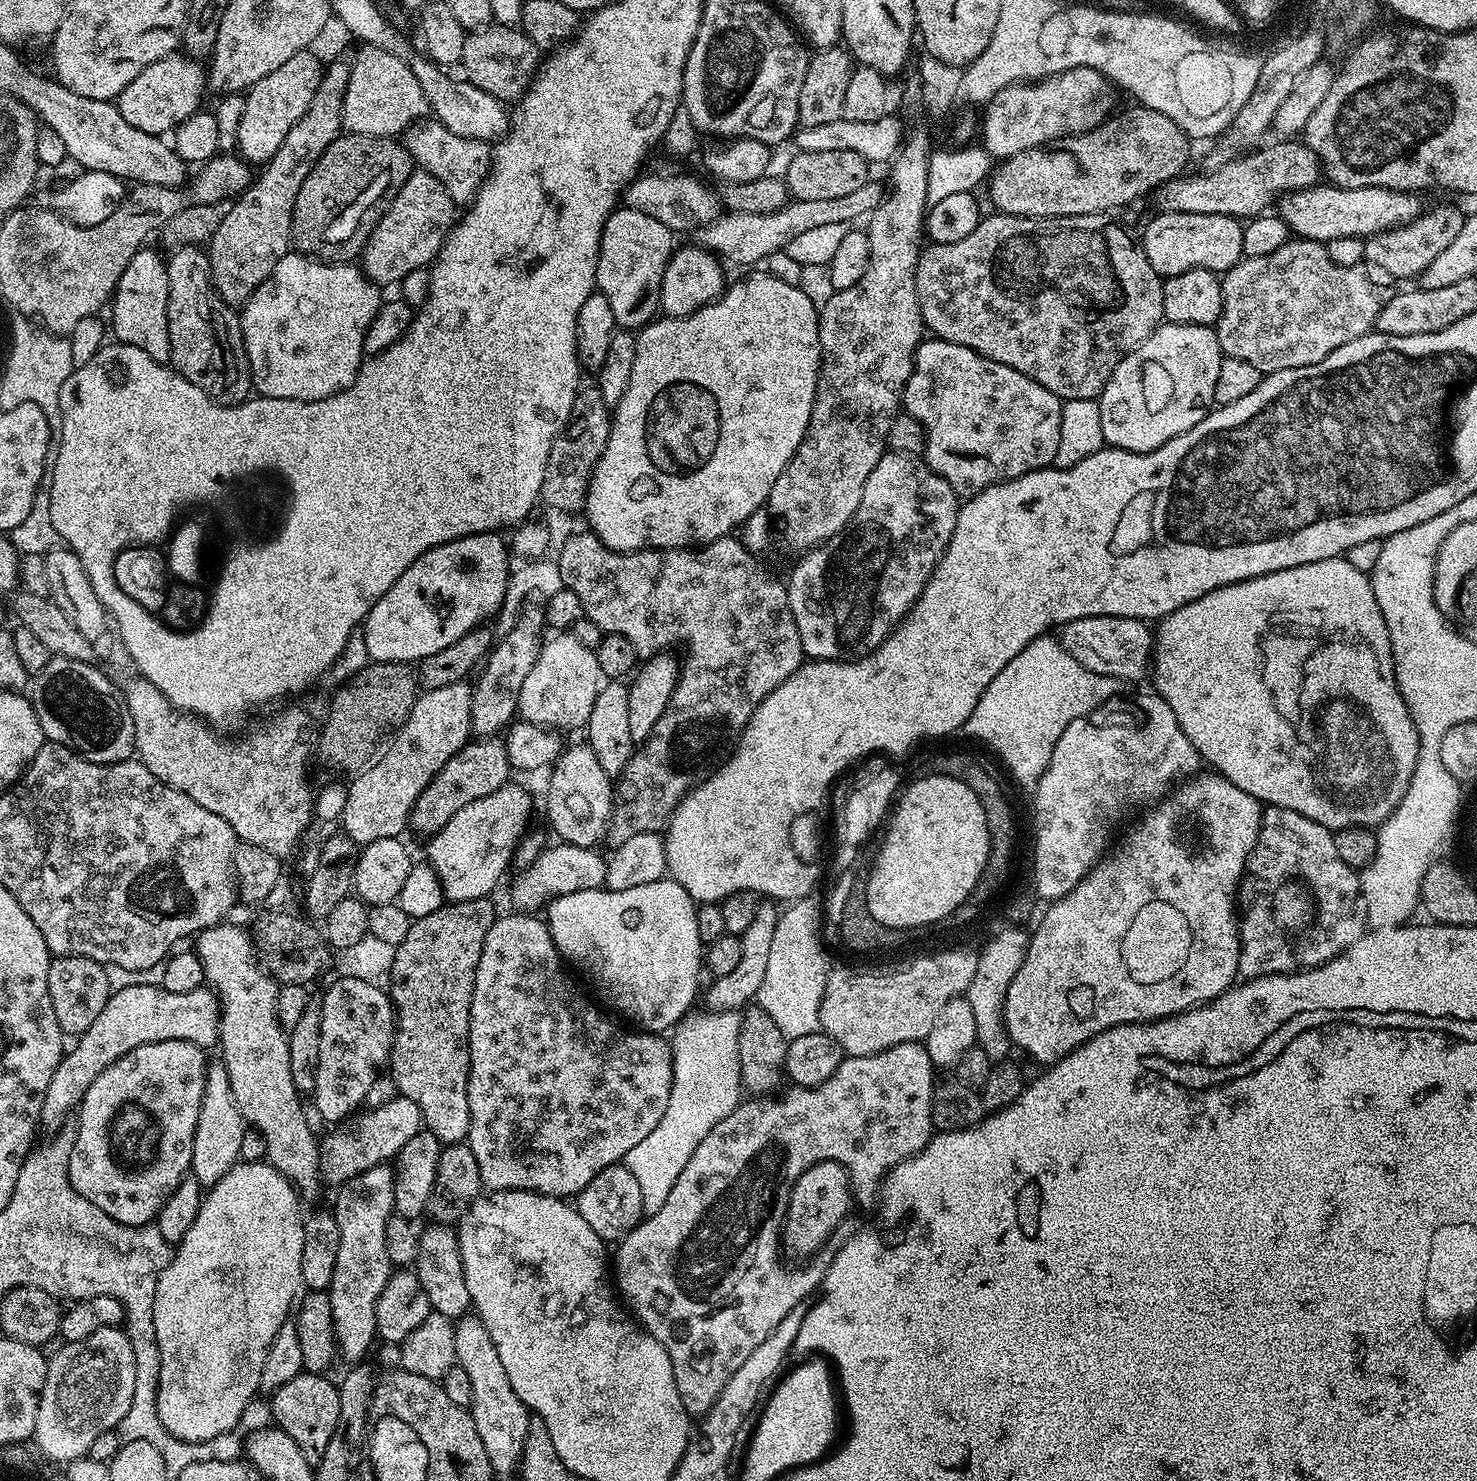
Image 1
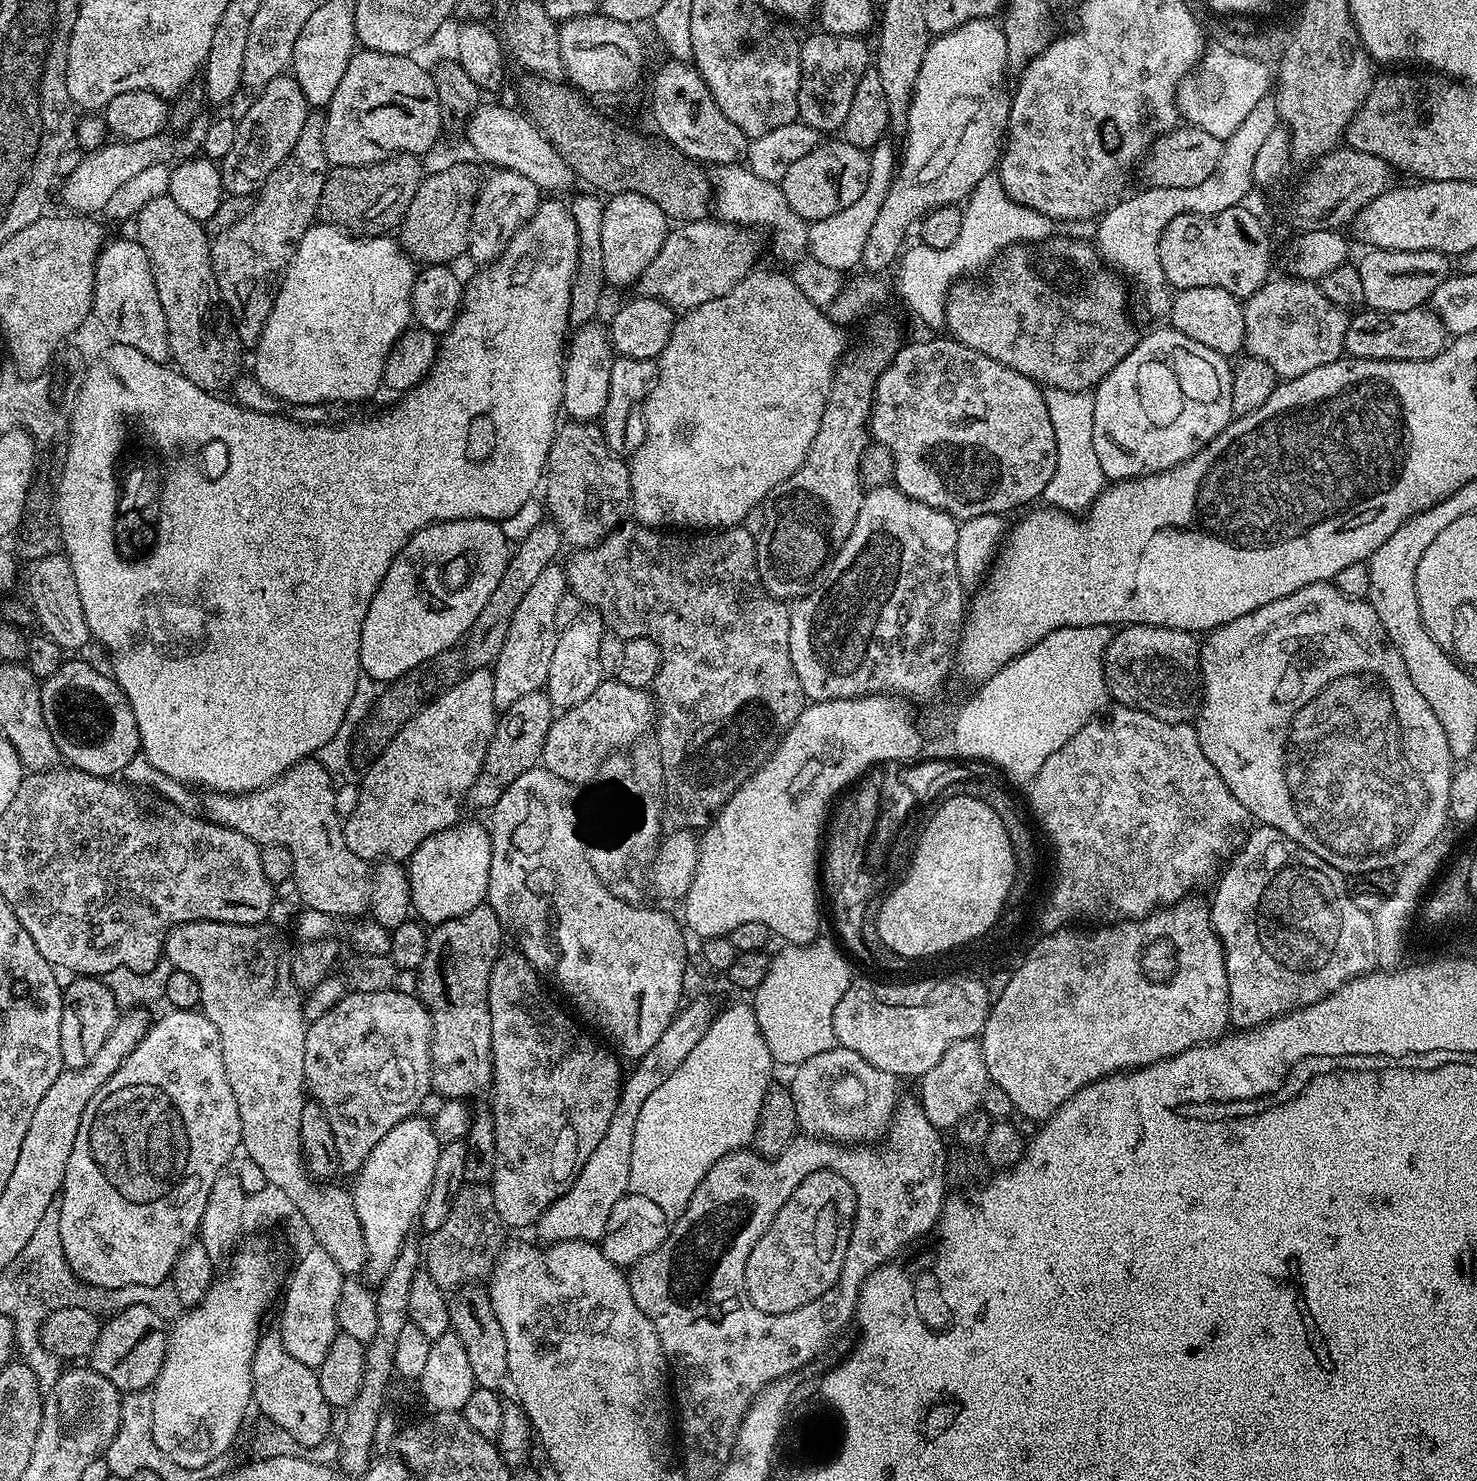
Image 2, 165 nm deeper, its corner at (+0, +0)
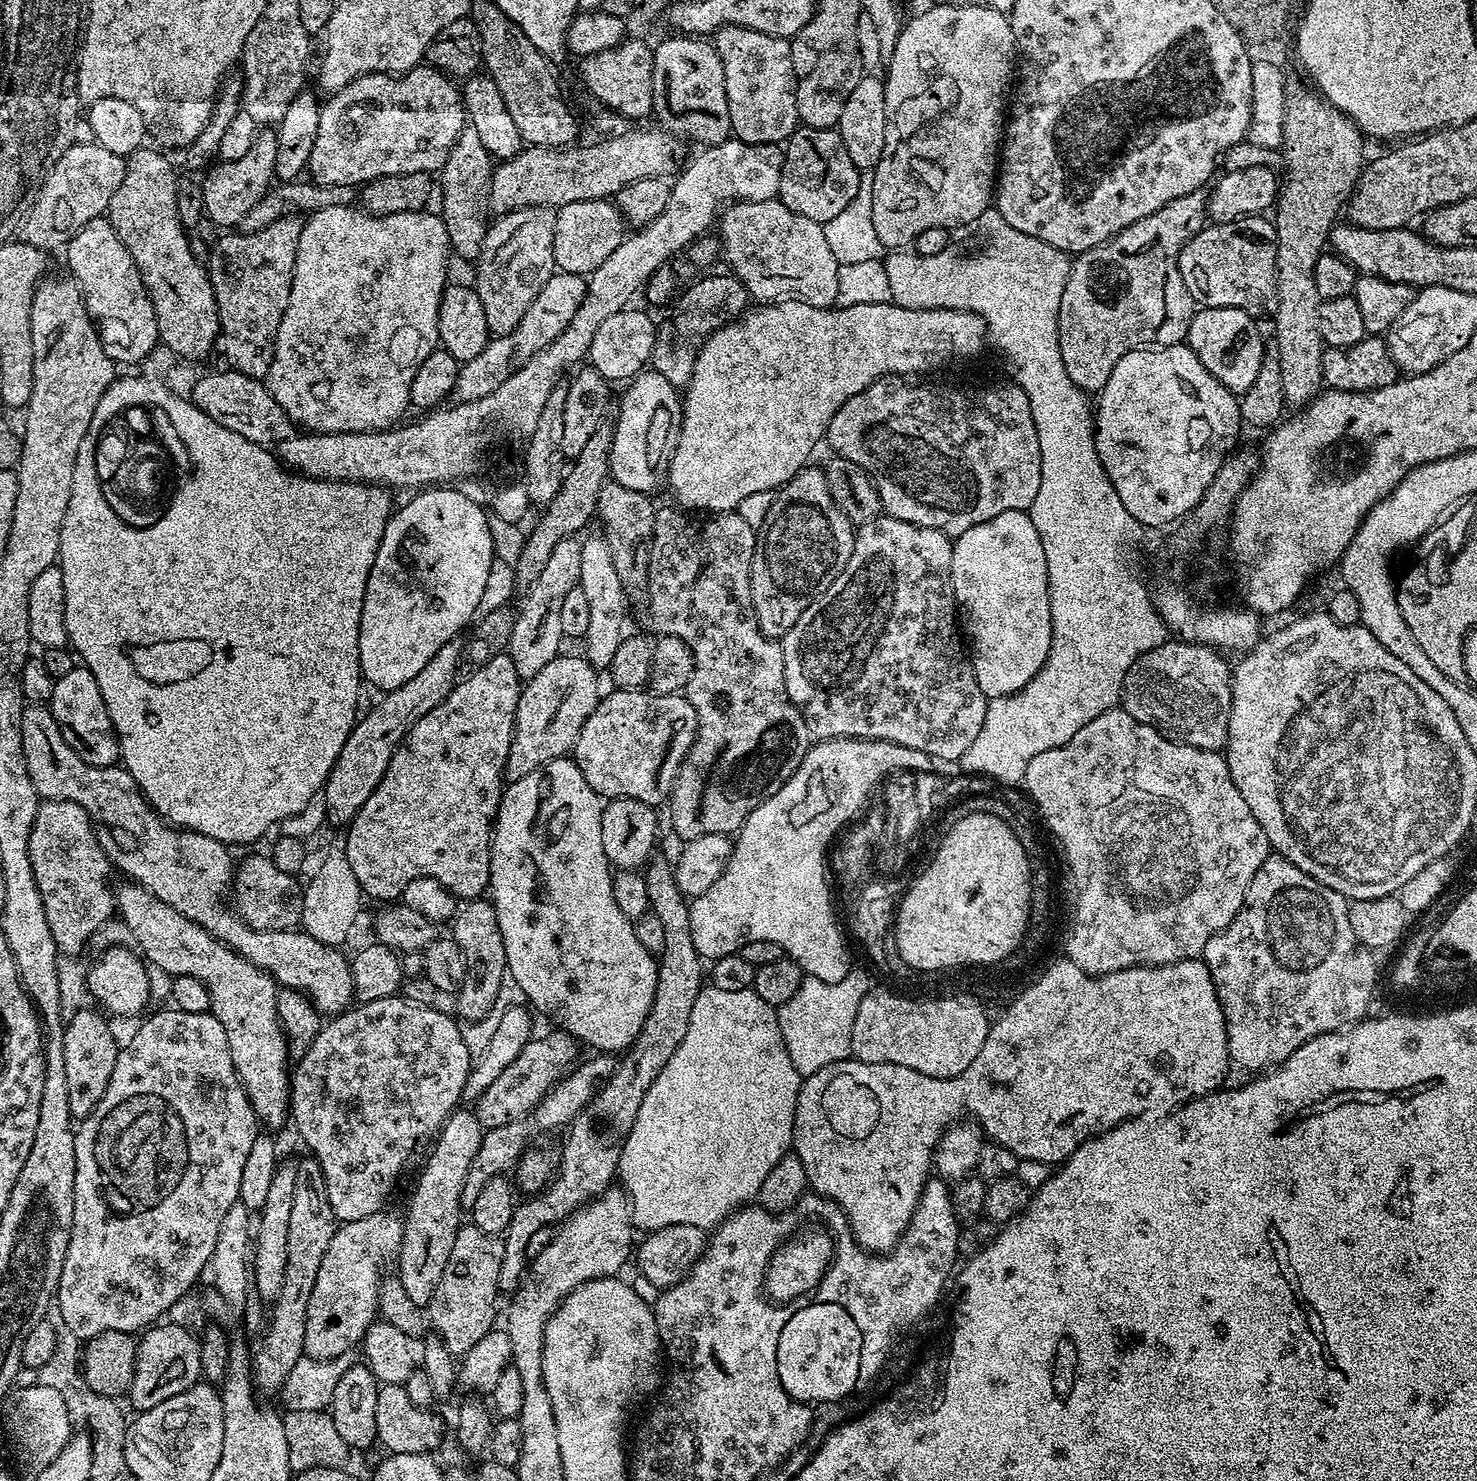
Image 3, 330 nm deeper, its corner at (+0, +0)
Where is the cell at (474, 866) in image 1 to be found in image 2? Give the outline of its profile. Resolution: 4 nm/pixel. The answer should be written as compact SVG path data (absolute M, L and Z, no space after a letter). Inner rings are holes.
M454 823L446 830L436 832L430 838L426 838L406 861L409 894L411 896L410 908L425 925L435 926L450 918L458 918L462 914L474 910L479 904L485 903L488 895L488 883L490 882L492 838L485 825L483 828L480 824L464 823Z

